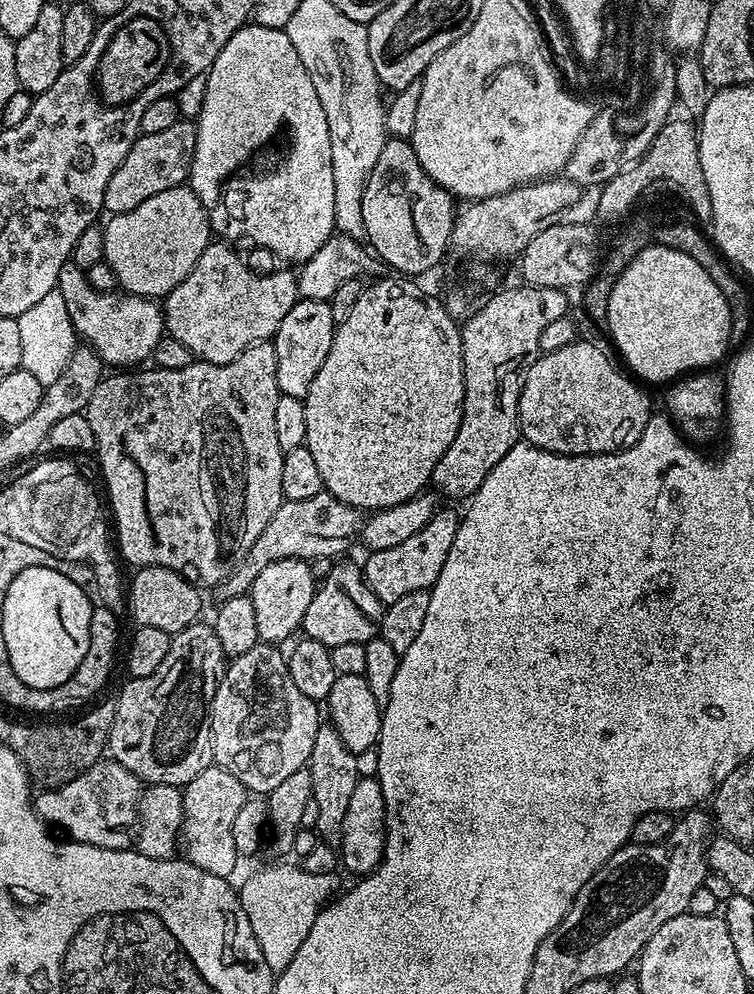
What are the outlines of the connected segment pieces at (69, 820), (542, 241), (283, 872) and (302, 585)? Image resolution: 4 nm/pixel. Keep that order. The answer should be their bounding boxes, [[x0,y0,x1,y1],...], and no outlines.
[[34,758,142,850],[518,222,602,290],[239,864,336,974],[250,556,318,646]]

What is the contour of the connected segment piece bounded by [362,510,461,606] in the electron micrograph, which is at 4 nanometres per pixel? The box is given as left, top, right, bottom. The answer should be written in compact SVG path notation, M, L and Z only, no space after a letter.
M438 510L430 518L430 522L426 522L422 530L418 530L418 534L406 538L406 542L398 546L390 546L390 550L371 553L367 557L369 560L363 561L364 581L370 586L370 590L374 590L381 604L387 606L398 602L398 598L414 594L414 590L427 592L431 589L438 574L442 574L442 566L446 566L446 554L450 554L450 546L454 546L454 534L458 534L460 522L461 517L457 513L455 516L452 512Z

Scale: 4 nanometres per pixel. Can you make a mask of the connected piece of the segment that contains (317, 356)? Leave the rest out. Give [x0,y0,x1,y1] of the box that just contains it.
[274,299,336,400]

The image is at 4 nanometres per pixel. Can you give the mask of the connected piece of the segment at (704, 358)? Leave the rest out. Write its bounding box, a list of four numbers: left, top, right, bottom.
[606,244,730,384]

